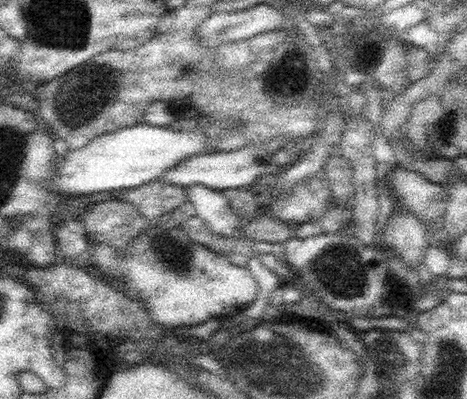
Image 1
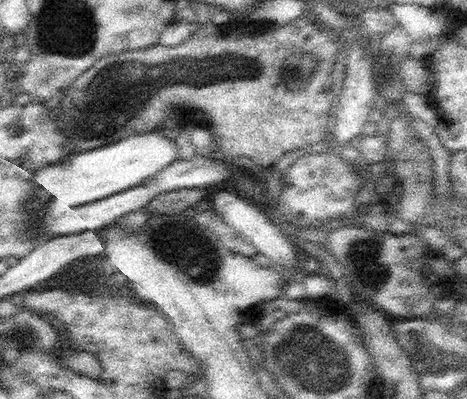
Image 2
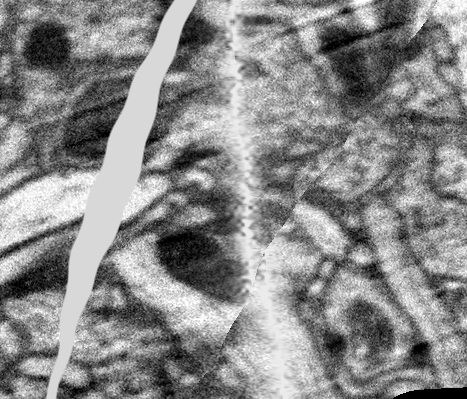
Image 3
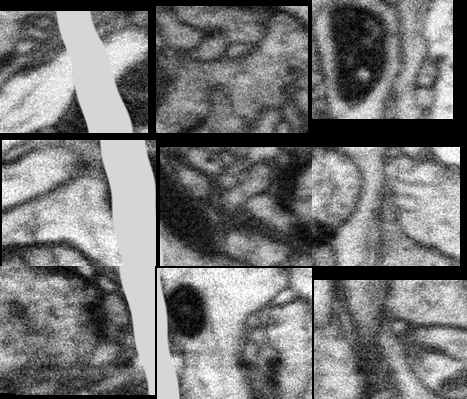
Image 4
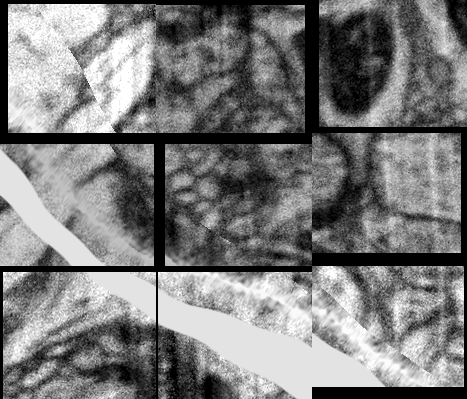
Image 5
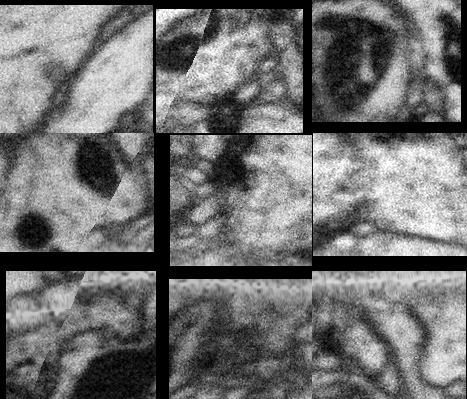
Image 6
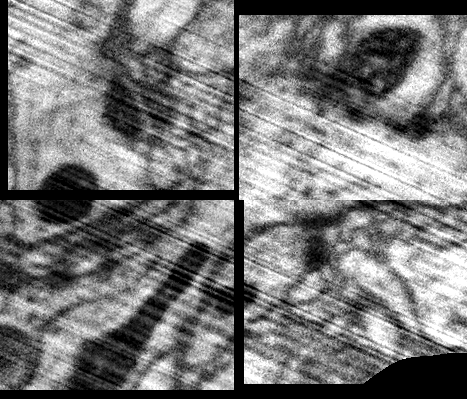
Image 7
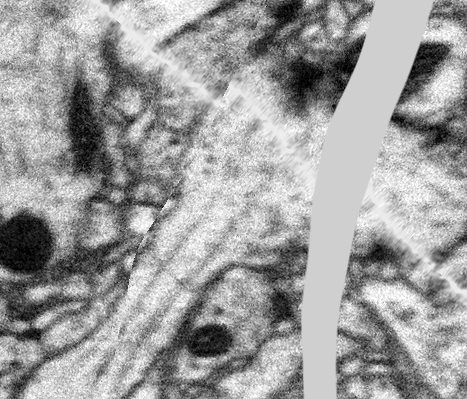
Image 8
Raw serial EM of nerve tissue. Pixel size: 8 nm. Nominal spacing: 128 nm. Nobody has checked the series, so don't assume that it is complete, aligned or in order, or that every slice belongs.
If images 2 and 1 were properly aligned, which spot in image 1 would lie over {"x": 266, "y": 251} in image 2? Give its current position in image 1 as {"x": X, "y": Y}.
{"x": 247, "y": 255}

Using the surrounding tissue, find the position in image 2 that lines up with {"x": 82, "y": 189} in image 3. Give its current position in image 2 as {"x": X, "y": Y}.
{"x": 99, "y": 173}

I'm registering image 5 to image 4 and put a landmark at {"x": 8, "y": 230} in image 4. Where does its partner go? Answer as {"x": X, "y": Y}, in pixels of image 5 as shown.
{"x": 54, "y": 328}

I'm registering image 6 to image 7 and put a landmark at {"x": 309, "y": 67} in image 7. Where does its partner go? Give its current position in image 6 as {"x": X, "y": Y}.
{"x": 289, "y": 77}

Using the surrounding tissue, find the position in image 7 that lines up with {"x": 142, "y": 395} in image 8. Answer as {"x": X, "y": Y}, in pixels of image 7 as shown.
{"x": 170, "y": 358}

